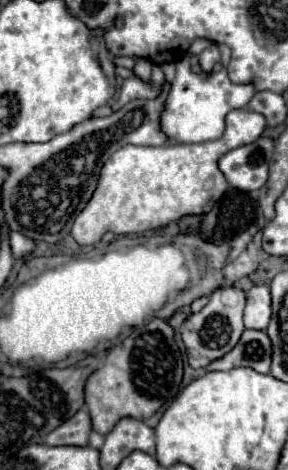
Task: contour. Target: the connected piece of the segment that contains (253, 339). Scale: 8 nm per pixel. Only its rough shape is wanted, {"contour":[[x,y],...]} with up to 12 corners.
{"contour":[[245,329],[225,357],[205,371],[251,367],[269,373],[267,333]]}

